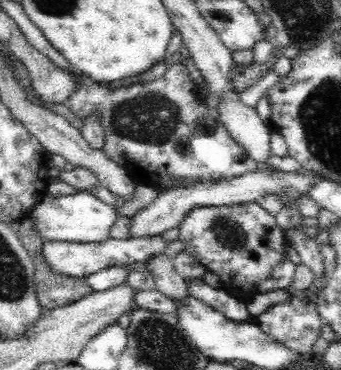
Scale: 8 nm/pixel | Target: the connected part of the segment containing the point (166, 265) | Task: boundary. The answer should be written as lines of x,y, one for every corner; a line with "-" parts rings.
165,254
154,255
148,260
144,260
147,270
155,280
156,289
168,298
182,300
189,292
187,285
182,281
182,277
174,270
172,257

